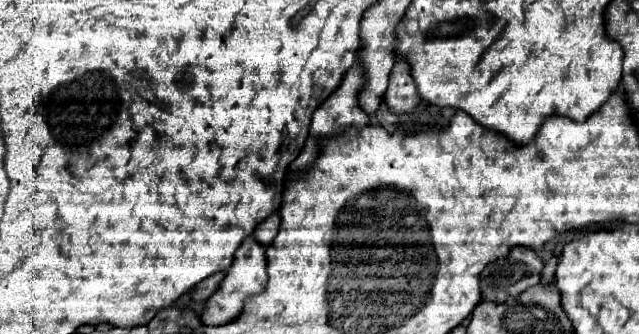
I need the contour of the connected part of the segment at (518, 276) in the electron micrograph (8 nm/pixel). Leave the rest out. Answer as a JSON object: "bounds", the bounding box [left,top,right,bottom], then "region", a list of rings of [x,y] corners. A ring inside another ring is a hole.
{"bounds":[481,246,543,302],"region":[[[515,246],[507,258],[501,258],[481,274],[483,300],[501,302],[519,296],[541,282],[543,260],[525,246]]]}

